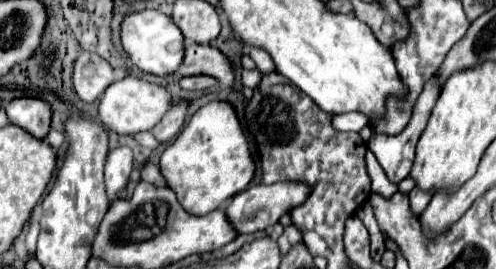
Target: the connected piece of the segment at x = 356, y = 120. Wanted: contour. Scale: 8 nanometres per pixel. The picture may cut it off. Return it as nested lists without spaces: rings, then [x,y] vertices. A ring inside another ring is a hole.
[[[361,112],[339,114],[332,121],[332,125],[336,130],[344,132],[359,132],[368,123],[368,117]]]

